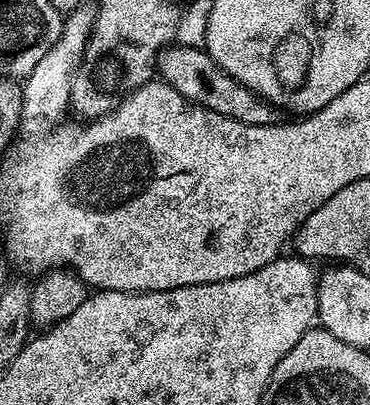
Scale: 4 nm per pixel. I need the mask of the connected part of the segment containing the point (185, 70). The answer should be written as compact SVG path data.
M176 42L157 53L156 71L164 83L170 84L183 98L203 106L215 114L235 118L235 122L247 122L247 126L267 126L282 123L283 116L277 107L268 104L259 94L243 86L231 74L223 70L204 48L188 48Z

